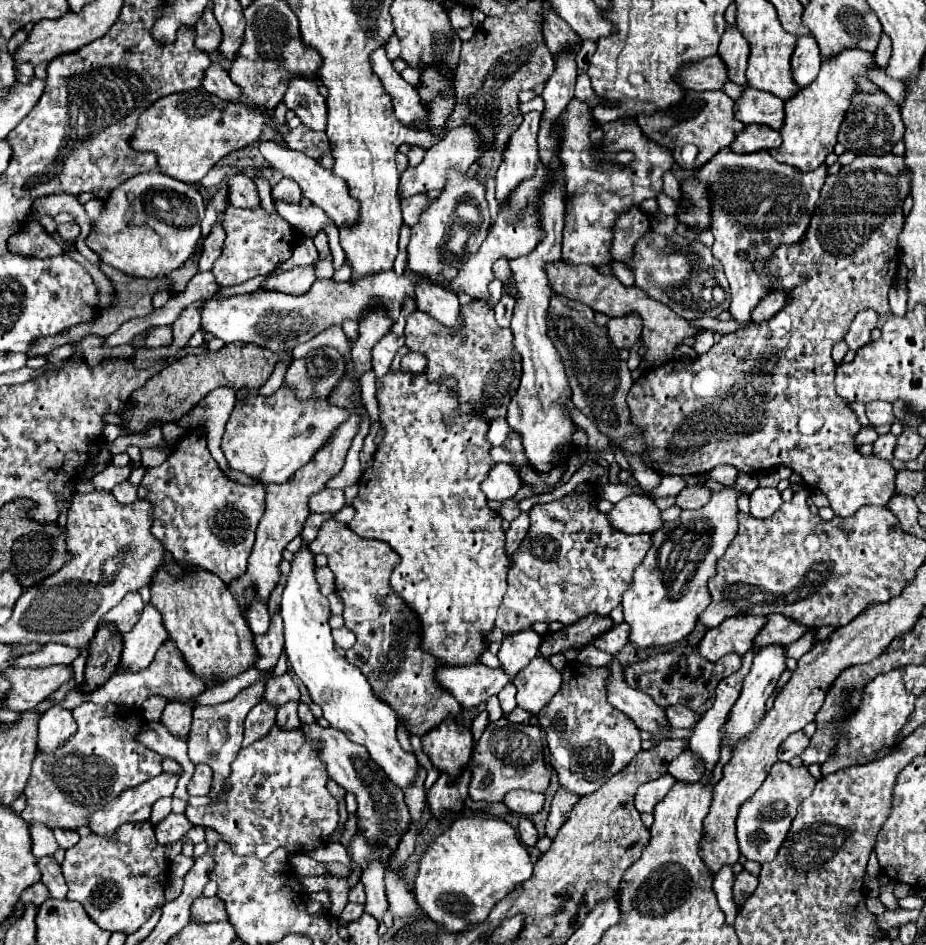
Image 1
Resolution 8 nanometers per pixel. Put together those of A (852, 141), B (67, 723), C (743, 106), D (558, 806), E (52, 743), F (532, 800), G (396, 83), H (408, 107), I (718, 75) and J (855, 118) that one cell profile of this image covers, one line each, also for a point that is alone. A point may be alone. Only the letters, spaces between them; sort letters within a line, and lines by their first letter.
A J
B E
C
D
F
G H
I

